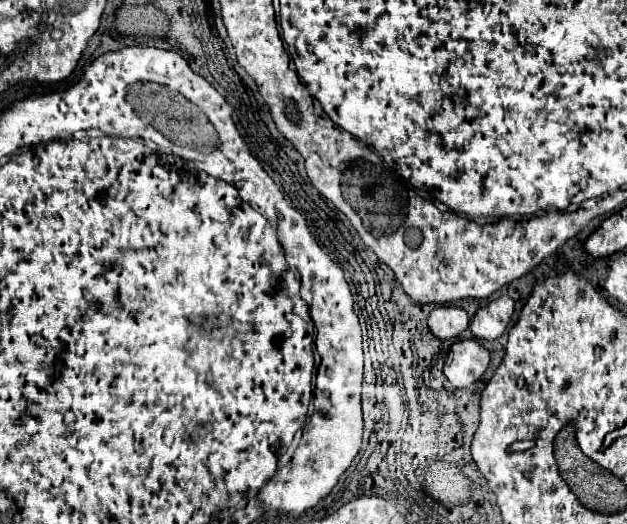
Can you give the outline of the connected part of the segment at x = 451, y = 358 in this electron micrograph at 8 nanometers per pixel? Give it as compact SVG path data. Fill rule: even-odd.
M458 340L450 346L444 360L444 376L456 388L468 388L486 372L490 364L488 350L476 340Z

